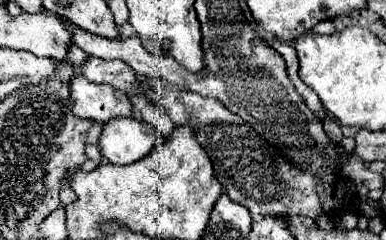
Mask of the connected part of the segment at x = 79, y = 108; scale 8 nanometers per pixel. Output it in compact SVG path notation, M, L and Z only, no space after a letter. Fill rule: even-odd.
M82 75L74 77L70 83L74 115L82 119L92 119L98 123L106 123L114 117L132 117L132 103L128 97L120 97L120 93L112 93L108 85L96 85Z

